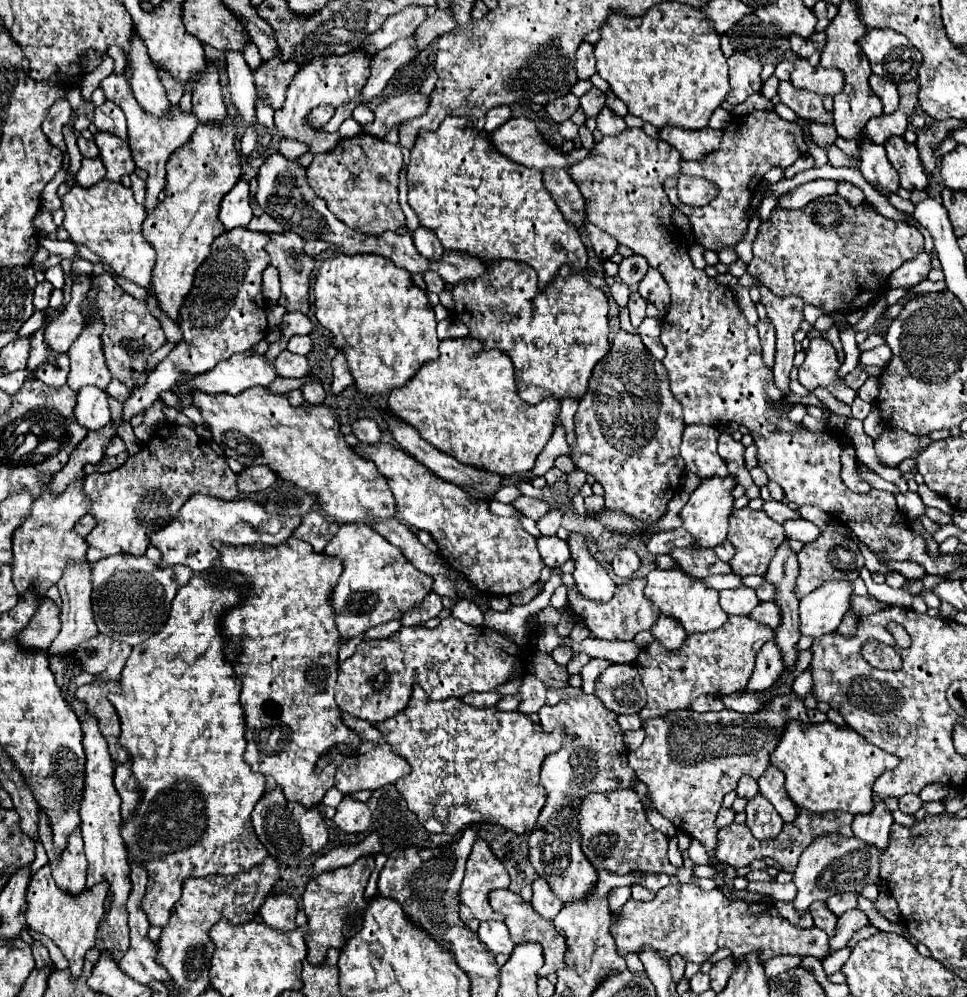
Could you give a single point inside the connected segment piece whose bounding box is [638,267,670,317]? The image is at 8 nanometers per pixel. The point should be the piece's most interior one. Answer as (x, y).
(653, 288)

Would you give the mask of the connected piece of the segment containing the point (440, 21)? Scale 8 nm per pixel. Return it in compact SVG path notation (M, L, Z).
M438 9L434 15L430 15L422 27L418 27L416 35L418 35L418 47L426 47L430 45L438 35L448 33L456 27L456 21L452 17L452 13L448 9Z

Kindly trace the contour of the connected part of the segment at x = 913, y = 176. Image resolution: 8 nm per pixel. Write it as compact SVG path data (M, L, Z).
M892 137L884 143L888 151L888 159L900 175L900 183L904 189L928 189L930 181L920 161L918 149L904 141L904 137Z

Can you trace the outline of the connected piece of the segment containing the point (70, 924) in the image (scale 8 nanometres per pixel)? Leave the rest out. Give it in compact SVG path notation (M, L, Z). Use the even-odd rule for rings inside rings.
M44 865L42 869L32 873L32 881L30 881L30 887L26 893L26 897L28 897L26 923L32 931L38 931L38 933L50 937L60 947L60 951L64 953L64 957L70 963L72 979L80 977L82 965L84 965L84 953L94 947L96 931L104 917L104 899L108 895L108 889L110 889L110 883L104 881L90 889L84 889L80 895L70 895L70 893L62 891L60 887L56 887L50 865Z

